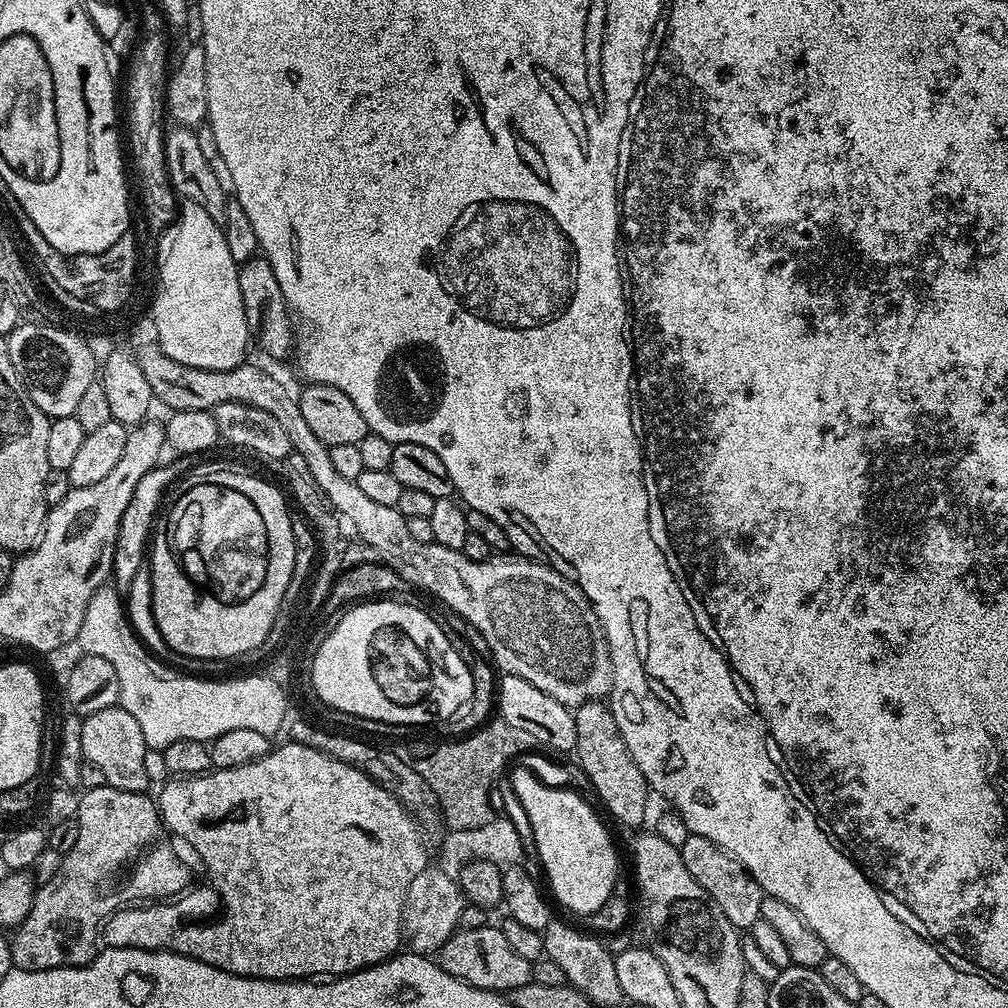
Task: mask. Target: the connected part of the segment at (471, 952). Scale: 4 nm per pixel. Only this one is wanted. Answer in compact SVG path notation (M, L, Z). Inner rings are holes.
M496 926L476 929L460 928L453 932L452 937L440 947L438 963L442 970L446 970L446 974L454 974L454 978L458 978L470 986L478 986L487 992L507 994L518 990L518 986L526 986L532 981L533 961L520 957L510 946L510 942L506 942L506 934L502 934L499 927Z

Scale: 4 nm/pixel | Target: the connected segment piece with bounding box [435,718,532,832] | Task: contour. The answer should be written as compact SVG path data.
M503 718L489 719L467 734L469 736L461 740L452 740L435 749L438 754L436 803L443 823L448 823L447 827L454 832L478 830L478 826L486 826L494 819L492 798L494 802L494 789L501 779L499 776L503 774L504 767L506 772L515 756L523 754L524 748L520 743L532 740L530 733L518 730L518 726L510 726L510 722Z

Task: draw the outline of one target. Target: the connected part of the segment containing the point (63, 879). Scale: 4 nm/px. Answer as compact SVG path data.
M103 784L79 793L75 816L78 838L68 853L61 855L56 873L36 889L29 913L11 937L12 963L22 970L81 968L92 963L98 937L114 904L103 900L107 884L120 872L120 867L143 844L162 832L160 810L148 792L131 792Z

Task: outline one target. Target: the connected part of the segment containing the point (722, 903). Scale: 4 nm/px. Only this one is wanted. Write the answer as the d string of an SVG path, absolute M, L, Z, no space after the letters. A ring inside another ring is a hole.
M690 834L679 849L682 866L690 870L690 878L694 878L694 882L698 882L702 890L706 890L706 894L716 903L718 910L726 914L728 921L737 930L751 929L755 920L760 919L765 894L760 889L760 883L745 870L742 862L735 860L731 854L714 842L710 842L710 838L701 836Z

